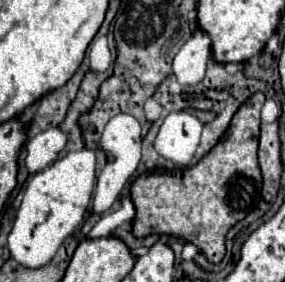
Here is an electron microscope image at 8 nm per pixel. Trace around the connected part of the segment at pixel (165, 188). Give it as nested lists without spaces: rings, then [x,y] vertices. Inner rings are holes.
[[[257,92],[253,94],[233,116],[231,126],[227,134],[219,140],[219,144],[195,166],[189,170],[173,170],[165,174],[143,174],[139,176],[131,186],[131,198],[135,204],[135,218],[133,218],[133,234],[137,238],[145,238],[149,234],[167,234],[181,238],[185,242],[195,244],[207,260],[213,264],[219,264],[225,256],[225,234],[229,228],[245,218],[249,212],[253,212],[261,200],[261,170],[257,162],[257,148],[259,148],[259,126],[261,126],[261,108],[265,102],[265,94]]]

